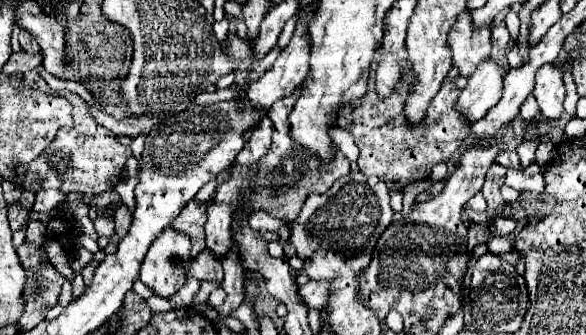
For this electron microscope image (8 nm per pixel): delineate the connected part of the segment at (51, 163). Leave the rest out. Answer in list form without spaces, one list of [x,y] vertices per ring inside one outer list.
[[[61,90],[60,95],[65,96],[73,104],[73,118],[75,118],[73,128],[59,130],[49,148],[29,166],[27,178],[21,188],[31,192],[55,188],[63,192],[79,192],[85,196],[103,194],[121,180],[125,162],[131,156],[131,148],[121,146],[111,130],[97,124],[95,118],[91,116],[87,102],[81,100],[75,92]]]

